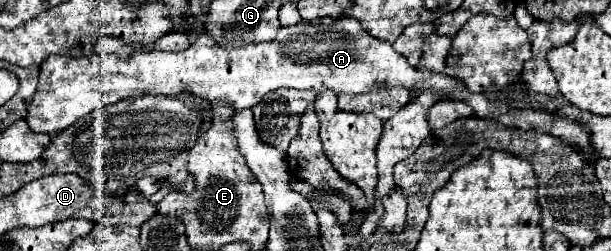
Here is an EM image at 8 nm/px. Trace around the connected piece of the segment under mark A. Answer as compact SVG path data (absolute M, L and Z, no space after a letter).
M330 17L318 19L316 23L300 21L292 27L280 27L274 41L246 45L246 49L218 49L208 33L200 33L196 41L180 53L134 51L128 59L120 59L114 53L102 57L50 55L40 65L40 81L26 123L36 133L60 133L94 109L136 95L176 97L180 93L192 93L206 101L232 101L234 109L240 111L258 105L266 93L282 87L310 89L320 95L328 89L336 93L366 93L382 85L418 87L422 91L434 87L446 101L466 101L482 119L496 119L504 125L518 125L520 129L538 129L580 145L582 153L592 153L590 135L582 125L578 127L576 121L566 121L564 117L540 109L512 111L506 103L490 101L484 93L470 93L462 81L452 81L452 77L446 77L444 73L418 73L404 57L394 53L390 43L362 33L358 21Z

